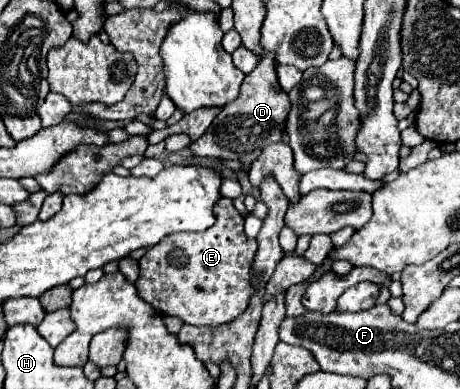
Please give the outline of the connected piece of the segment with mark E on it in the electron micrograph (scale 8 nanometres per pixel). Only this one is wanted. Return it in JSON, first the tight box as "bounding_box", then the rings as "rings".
{"bounding_box":[136,198,256,326],"rings":[[[222,198],[216,206],[216,224],[204,232],[184,232],[184,234],[176,234],[176,236],[168,236],[168,240],[160,240],[160,244],[156,244],[156,248],[148,248],[146,254],[138,260],[140,262],[140,276],[136,280],[136,288],[138,288],[138,294],[148,302],[152,304],[154,310],[158,310],[160,314],[164,316],[178,316],[182,322],[186,324],[192,324],[192,326],[220,326],[220,324],[226,324],[230,320],[234,320],[238,314],[244,312],[244,308],[248,306],[248,300],[250,300],[250,264],[254,260],[254,254],[256,254],[256,240],[248,240],[246,234],[244,234],[244,220],[242,216],[238,214],[238,210],[234,208],[232,200],[230,198]]]}

